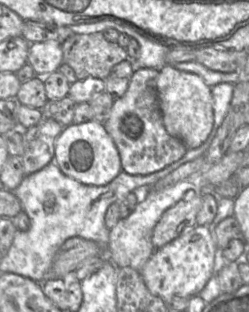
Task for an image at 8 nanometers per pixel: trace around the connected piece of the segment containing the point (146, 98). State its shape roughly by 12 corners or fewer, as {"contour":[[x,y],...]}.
{"contour":[[136,68],[104,122],[122,171],[148,175],[188,150],[164,126],[157,69]]}

